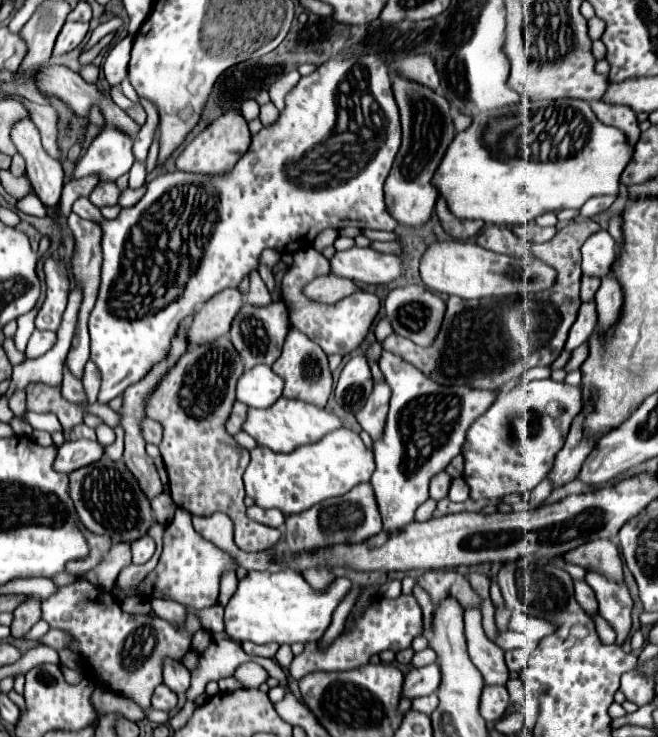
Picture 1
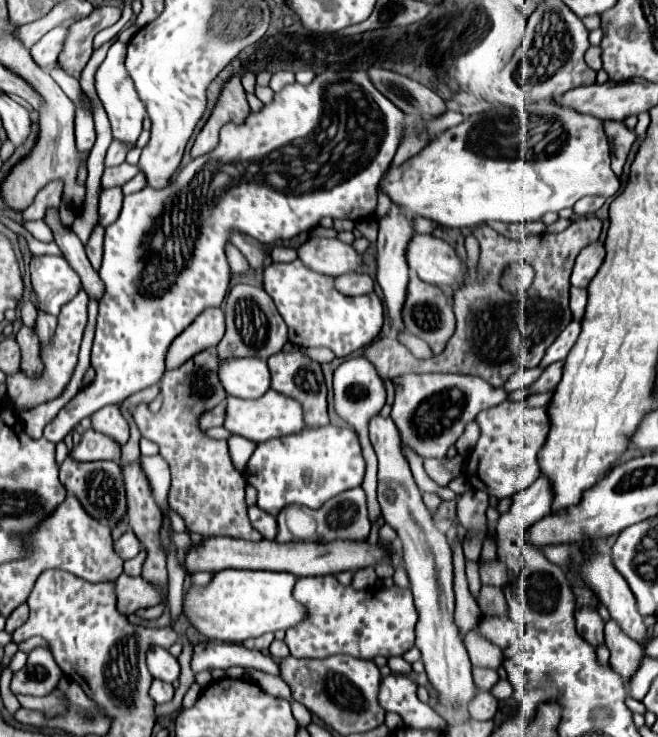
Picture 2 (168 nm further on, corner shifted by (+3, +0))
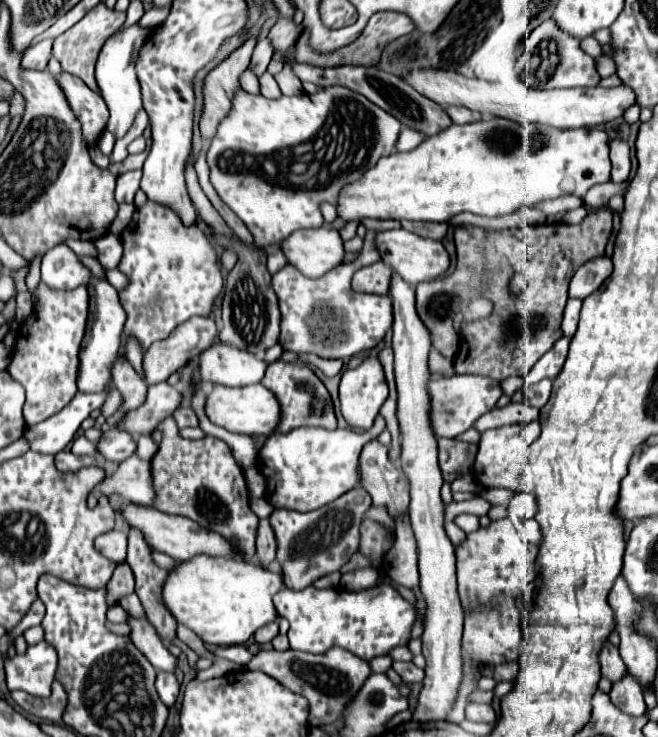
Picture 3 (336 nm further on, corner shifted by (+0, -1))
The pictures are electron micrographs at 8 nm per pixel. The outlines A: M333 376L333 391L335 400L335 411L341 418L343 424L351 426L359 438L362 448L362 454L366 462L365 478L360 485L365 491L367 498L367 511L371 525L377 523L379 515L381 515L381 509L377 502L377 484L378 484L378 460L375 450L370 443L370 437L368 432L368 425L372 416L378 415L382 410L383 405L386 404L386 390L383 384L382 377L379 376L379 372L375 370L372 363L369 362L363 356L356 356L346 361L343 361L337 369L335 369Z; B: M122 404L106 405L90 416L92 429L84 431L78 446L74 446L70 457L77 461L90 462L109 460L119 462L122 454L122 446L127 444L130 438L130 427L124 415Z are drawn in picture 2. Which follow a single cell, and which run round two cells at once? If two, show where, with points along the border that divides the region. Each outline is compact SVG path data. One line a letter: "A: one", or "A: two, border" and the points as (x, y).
A: one
B: two, border (92, 427), (94, 430), (108, 434), (121, 446)

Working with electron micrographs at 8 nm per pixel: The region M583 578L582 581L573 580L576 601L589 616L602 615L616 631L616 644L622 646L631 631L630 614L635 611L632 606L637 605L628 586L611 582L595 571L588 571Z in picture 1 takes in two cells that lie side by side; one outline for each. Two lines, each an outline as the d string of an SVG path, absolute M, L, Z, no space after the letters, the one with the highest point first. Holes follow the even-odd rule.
M588 571L583 577L584 582L593 589L598 601L597 614L602 615L616 631L616 644L622 646L629 632L632 621L631 612L635 611L637 603L633 602L628 586L623 583L611 582L610 579L595 571Z
M573 580L575 599L589 616L594 616L598 612L598 601L592 588L584 580Z

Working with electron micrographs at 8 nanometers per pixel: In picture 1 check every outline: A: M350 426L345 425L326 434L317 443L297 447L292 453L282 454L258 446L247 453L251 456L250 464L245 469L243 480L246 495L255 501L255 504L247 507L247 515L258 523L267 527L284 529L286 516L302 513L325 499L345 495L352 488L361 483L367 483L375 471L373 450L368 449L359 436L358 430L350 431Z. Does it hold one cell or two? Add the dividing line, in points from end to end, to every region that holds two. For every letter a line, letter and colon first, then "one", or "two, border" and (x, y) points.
A: two, border (255, 504), (264, 508), (277, 508), (285, 516)

